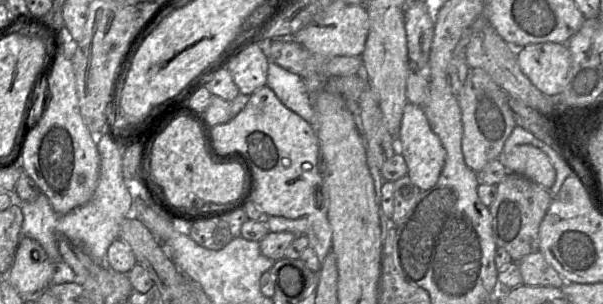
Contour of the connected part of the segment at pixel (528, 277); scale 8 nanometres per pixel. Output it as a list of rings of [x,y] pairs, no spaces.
[[[539,251],[525,256],[516,263],[518,263],[524,285],[556,288],[563,288],[565,285],[565,280]]]

